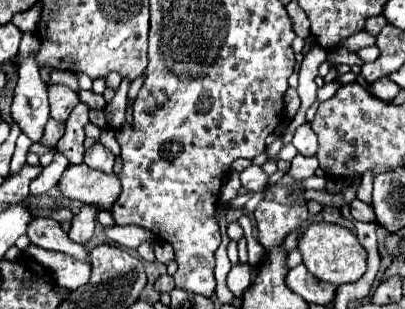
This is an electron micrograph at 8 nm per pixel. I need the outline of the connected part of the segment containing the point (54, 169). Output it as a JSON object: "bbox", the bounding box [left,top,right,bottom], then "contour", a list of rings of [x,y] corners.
{"bbox":[31,152,69,194],"contour":[[[57,152],[55,158],[53,158],[53,162],[47,168],[43,168],[43,172],[31,182],[31,192],[33,194],[43,194],[43,192],[51,190],[53,186],[57,186],[57,182],[61,178],[63,170],[67,168],[67,164],[69,164],[69,160],[63,154]]]}

